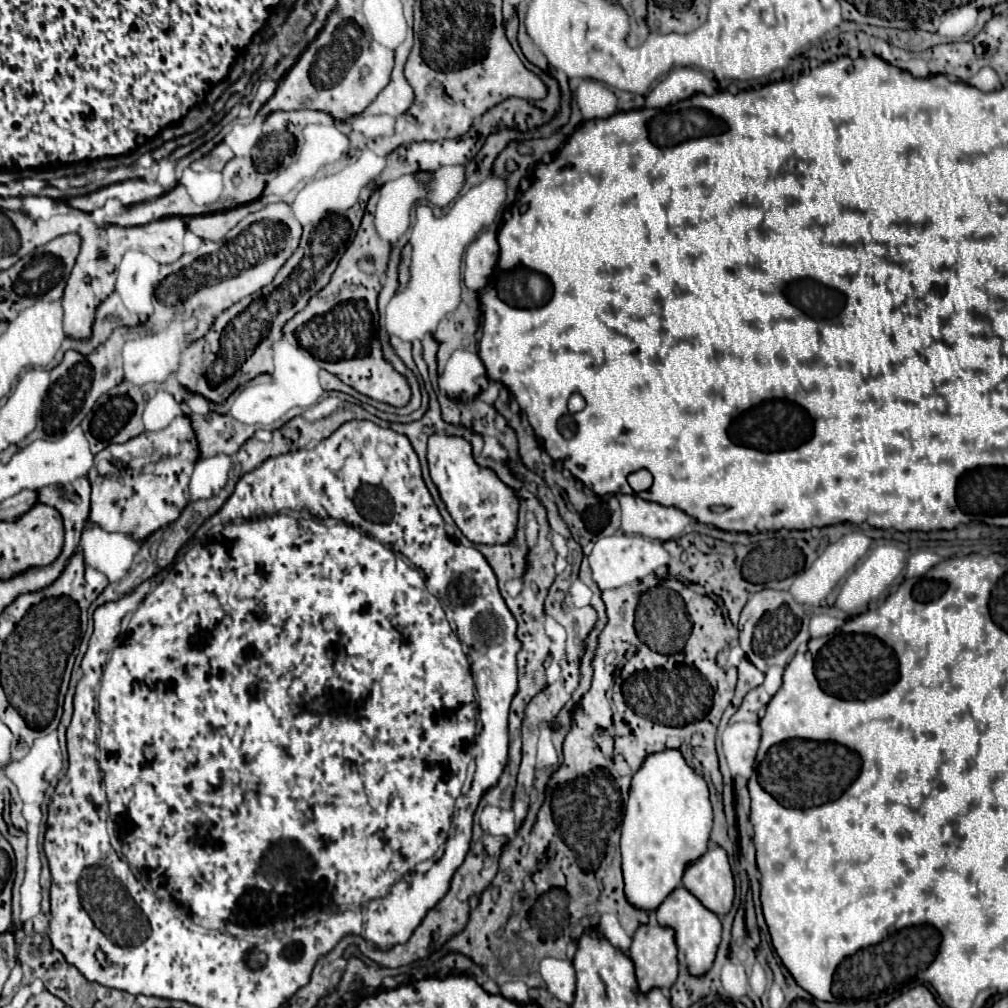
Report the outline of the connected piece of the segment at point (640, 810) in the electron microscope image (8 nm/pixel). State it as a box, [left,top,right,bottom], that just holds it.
[621,749,713,913]

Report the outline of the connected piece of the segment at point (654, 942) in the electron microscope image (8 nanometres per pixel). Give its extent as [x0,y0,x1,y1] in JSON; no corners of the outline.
[629,925,679,993]

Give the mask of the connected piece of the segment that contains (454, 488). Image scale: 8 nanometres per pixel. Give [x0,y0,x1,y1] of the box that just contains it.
[427,433,519,545]

